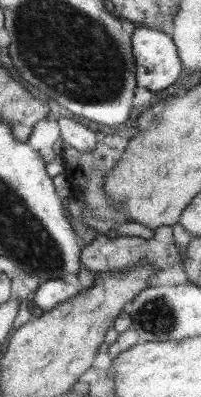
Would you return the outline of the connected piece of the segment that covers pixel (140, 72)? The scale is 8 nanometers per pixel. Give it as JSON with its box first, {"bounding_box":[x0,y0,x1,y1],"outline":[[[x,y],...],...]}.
{"bounding_box":[133,27,182,93],"outline":[[[135,27],[133,58],[137,58],[137,87],[152,93],[165,90],[182,73],[171,38],[152,27]]]}

